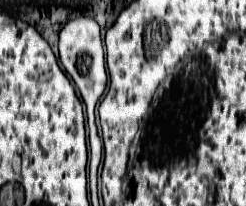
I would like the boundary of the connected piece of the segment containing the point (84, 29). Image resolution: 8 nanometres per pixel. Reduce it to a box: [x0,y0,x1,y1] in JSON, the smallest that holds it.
[59,17,108,176]

